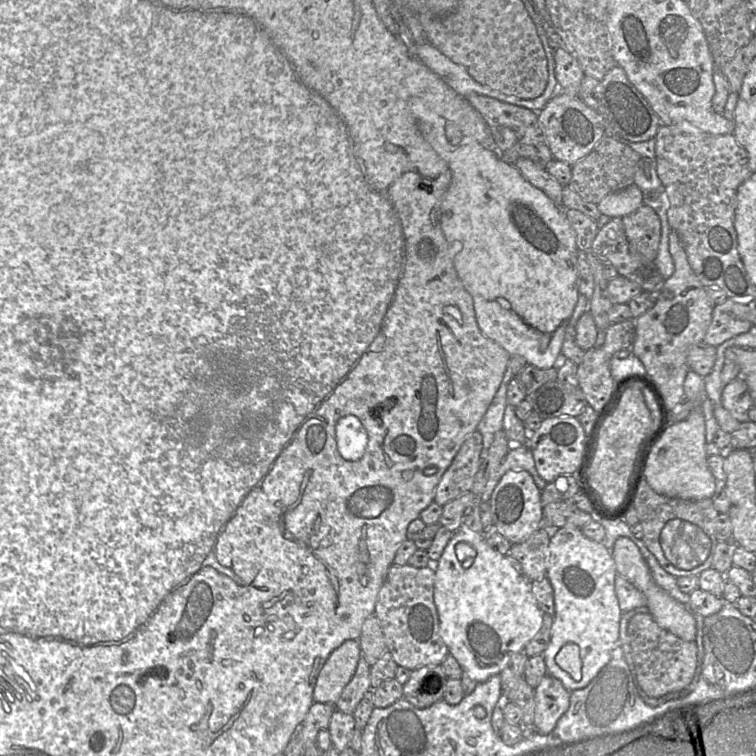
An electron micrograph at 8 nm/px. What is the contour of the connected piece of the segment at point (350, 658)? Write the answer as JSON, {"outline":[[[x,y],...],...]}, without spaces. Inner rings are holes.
{"outline":[[[346,640],[333,650],[318,675],[313,692],[314,702],[335,706],[355,674],[361,655],[358,640]]]}

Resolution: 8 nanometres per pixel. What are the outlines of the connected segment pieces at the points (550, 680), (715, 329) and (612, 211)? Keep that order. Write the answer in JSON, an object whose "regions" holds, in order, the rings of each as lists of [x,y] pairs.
{"regions":[[[[544,676],[534,689],[534,727],[539,734],[548,734],[568,710],[570,691],[552,676]]],[[[727,297],[714,306],[703,342],[717,347],[736,335],[746,333],[752,325],[753,313],[748,305],[735,303],[731,297]]],[[[634,184],[604,197],[597,207],[601,214],[622,218],[633,213],[643,204],[643,194]]]]}

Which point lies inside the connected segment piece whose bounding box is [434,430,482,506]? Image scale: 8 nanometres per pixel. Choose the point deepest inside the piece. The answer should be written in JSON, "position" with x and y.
{"position":[458,479]}

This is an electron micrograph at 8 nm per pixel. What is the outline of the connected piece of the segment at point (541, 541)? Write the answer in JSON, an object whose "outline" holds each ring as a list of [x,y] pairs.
{"outline":[[[541,527],[526,541],[512,544],[509,554],[521,565],[524,577],[540,581],[546,577],[551,531]]]}

